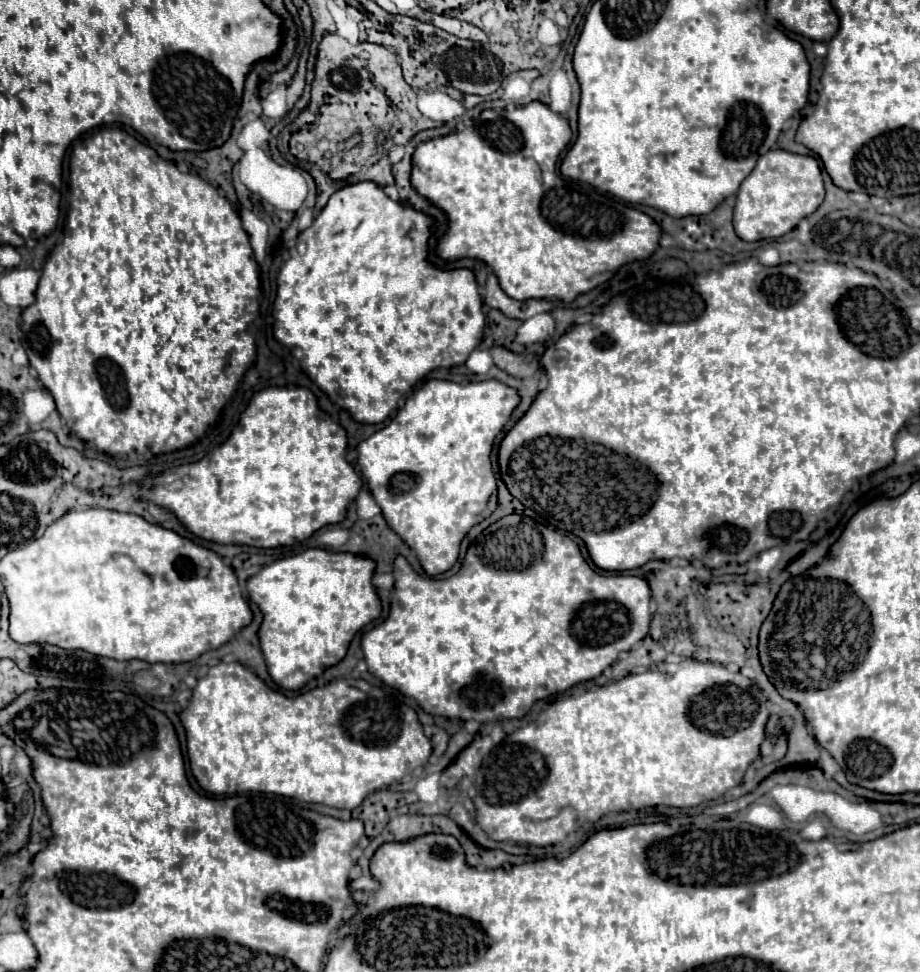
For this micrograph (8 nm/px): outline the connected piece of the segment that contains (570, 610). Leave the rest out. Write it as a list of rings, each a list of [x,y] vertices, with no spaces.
[[[524,515],[502,517],[498,523],[484,529],[476,537],[476,541],[472,541],[462,569],[448,579],[422,577],[410,567],[410,563],[404,557],[396,557],[394,577],[396,577],[396,583],[394,583],[394,597],[392,597],[388,619],[362,635],[364,659],[366,659],[372,675],[382,679],[386,685],[398,689],[406,697],[412,697],[426,713],[436,715],[436,717],[446,717],[446,719],[460,719],[460,721],[474,719],[480,723],[490,723],[490,721],[500,721],[500,719],[522,719],[536,701],[556,695],[560,691],[566,691],[578,683],[600,677],[602,671],[618,659],[620,651],[630,651],[630,647],[634,643],[638,643],[646,637],[650,621],[652,621],[650,585],[646,579],[632,577],[632,575],[618,577],[618,575],[596,573],[588,565],[588,561],[582,557],[582,551],[576,545],[576,541],[572,541],[568,535],[552,531]]]

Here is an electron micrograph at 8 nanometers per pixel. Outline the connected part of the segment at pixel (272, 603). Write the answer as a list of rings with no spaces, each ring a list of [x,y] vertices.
[[[306,549],[294,557],[278,559],[264,565],[248,579],[246,591],[250,599],[262,609],[264,621],[258,631],[262,653],[266,657],[272,679],[286,691],[302,689],[310,679],[338,665],[356,637],[356,633],[382,615],[382,601],[372,585],[376,561],[354,553],[332,553],[326,549]]]

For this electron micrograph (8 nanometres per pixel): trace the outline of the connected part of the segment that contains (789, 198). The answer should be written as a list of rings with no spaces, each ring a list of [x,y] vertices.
[[[772,149],[762,155],[752,173],[742,181],[734,207],[734,229],[744,241],[778,239],[790,233],[802,217],[812,215],[824,201],[822,171],[814,157]]]

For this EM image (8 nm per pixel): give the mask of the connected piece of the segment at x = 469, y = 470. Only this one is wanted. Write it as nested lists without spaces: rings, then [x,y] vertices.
[[[432,379],[406,399],[406,405],[398,411],[390,425],[358,445],[358,465],[376,503],[382,507],[382,515],[388,525],[414,549],[428,575],[450,571],[458,559],[460,543],[466,533],[490,517],[498,507],[498,485],[490,453],[496,435],[502,427],[506,427],[518,403],[520,393],[494,379],[468,385]]]

